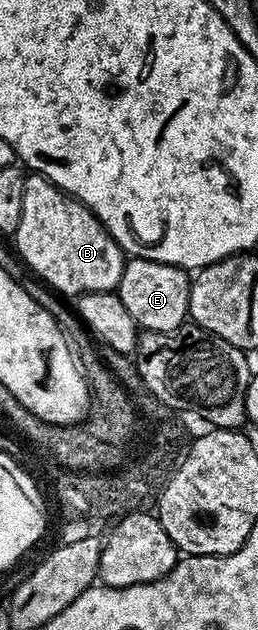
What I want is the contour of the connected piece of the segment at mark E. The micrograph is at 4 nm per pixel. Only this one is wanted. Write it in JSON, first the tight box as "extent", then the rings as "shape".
{"extent":[118,257,190,332],"shape":[[[129,257],[124,263],[118,293],[122,304],[126,304],[126,312],[130,312],[130,316],[134,316],[137,327],[144,330],[170,332],[174,328],[185,325],[188,318],[190,278],[179,266]]]}

